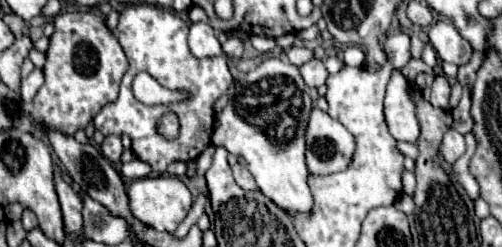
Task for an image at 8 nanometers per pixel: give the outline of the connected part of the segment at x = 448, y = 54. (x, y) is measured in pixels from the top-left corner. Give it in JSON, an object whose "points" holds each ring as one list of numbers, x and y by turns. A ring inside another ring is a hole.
{"points":[[442,19,438,23,434,23,430,27,430,43,436,49,438,57,446,63,454,63,454,65,464,65,470,59,472,47,470,43,458,33,458,29,454,27,452,21]]}

